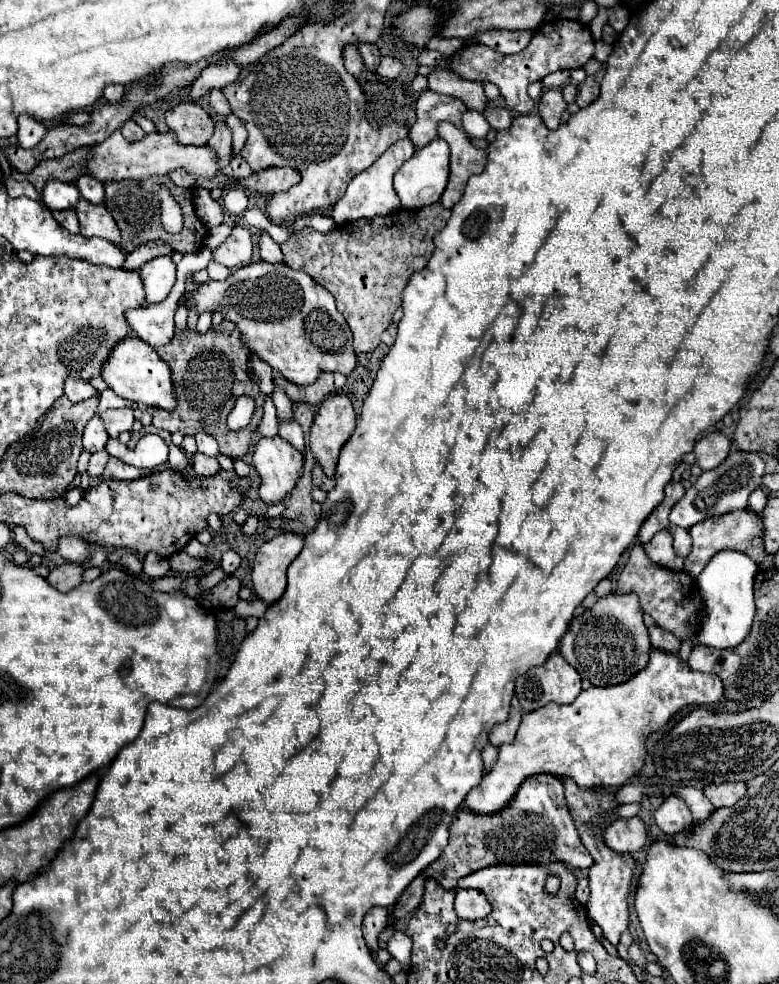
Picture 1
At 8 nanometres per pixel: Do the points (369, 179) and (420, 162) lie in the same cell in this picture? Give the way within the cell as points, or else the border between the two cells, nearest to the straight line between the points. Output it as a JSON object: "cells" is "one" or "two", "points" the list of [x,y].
{"cells":"two","points":[[404,208],[398,193],[394,190],[393,177],[400,169],[400,166],[414,155],[415,149]]}

